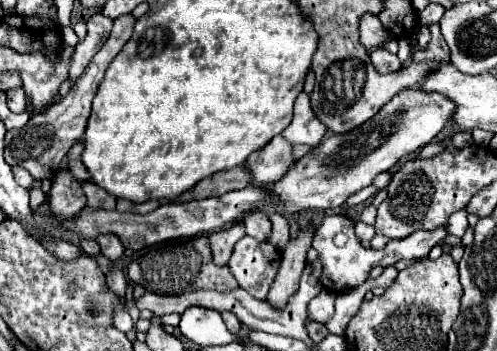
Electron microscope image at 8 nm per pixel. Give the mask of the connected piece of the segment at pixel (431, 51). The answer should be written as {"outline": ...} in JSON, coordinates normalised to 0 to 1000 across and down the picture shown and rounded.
{"outline":[[[865,71],[865,88],[869,88],[869,111],[865,123],[857,128],[857,145],[841,145],[829,157],[833,174],[877,174],[877,179],[897,179],[905,174],[905,145],[901,145],[901,128],[885,94],[885,77],[881,71]]]}

